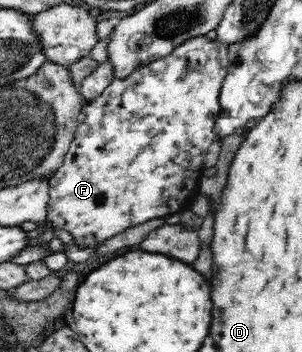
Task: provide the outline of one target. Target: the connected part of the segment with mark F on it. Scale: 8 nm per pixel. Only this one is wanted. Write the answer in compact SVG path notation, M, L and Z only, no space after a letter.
M206 35L194 36L170 52L164 58L150 62L132 73L128 80L113 80L111 84L92 101L87 102L78 118L78 126L74 132L72 143L68 153L62 160L62 166L49 178L49 194L47 207L47 220L54 228L66 231L72 235L72 242L76 246L84 248L96 248L98 245L136 224L143 224L154 219L168 218L182 214L191 209L192 204L200 193L199 184L203 177L204 160L208 149L217 138L215 124L218 121L221 105L220 94L223 82L227 76L229 64L228 49L220 40L210 40Z

